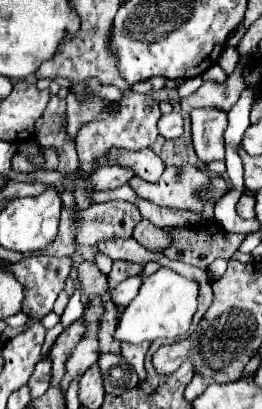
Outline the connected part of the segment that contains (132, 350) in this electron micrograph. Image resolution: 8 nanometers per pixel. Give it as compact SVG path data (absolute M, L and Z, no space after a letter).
M124 344L124 346L122 346L122 356L134 366L134 370L138 372L140 378L144 378L144 356L146 356L146 352L148 352L148 346L150 346L150 344L140 344L140 346Z

